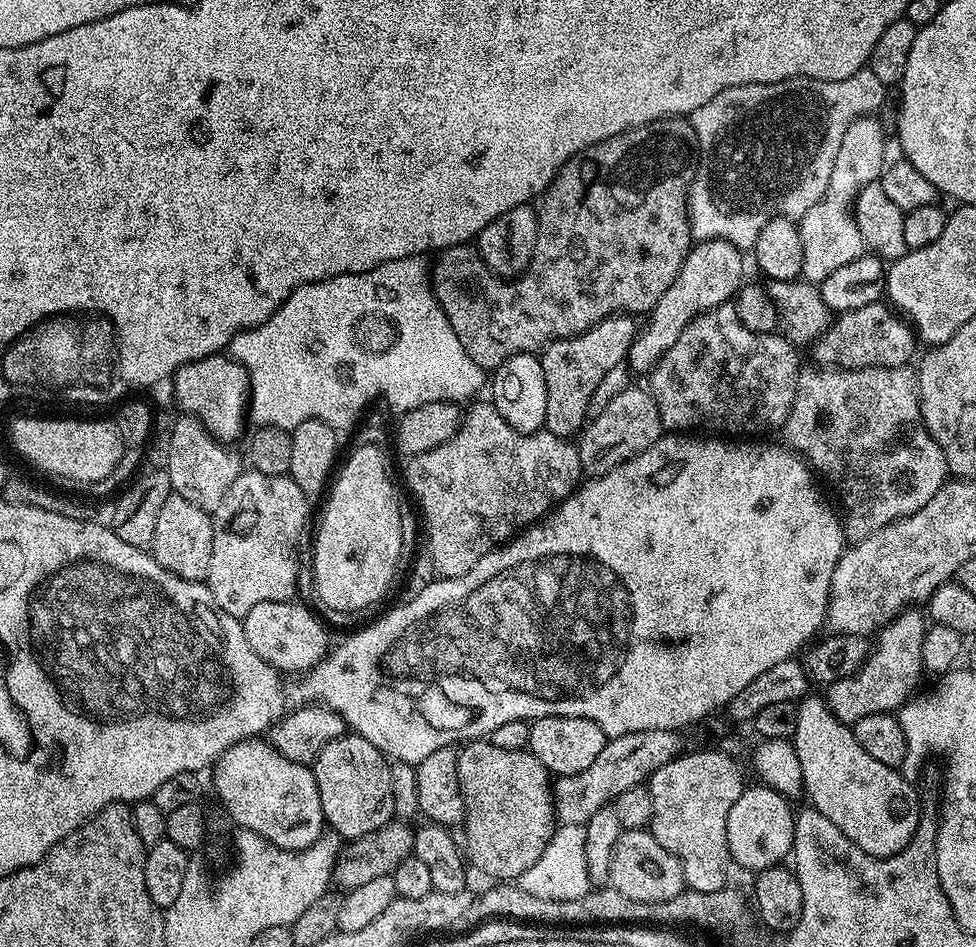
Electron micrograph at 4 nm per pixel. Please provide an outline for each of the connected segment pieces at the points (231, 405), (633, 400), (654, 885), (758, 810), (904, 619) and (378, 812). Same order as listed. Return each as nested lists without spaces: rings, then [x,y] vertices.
[[[217,354],[207,356],[205,360],[195,360],[181,366],[171,377],[172,392],[176,395],[176,404],[181,413],[197,416],[203,424],[208,427],[208,433],[217,440],[233,442],[244,432],[244,420],[246,424],[246,413],[250,408],[250,393],[248,390],[248,371],[242,367],[231,355]]]
[[[629,386],[626,390],[622,390],[622,394],[618,394],[618,398],[611,400],[606,410],[591,417],[586,427],[579,433],[581,469],[589,477],[606,474],[622,462],[634,458],[642,450],[654,446],[654,442],[658,442],[665,432],[656,399],[653,398],[651,391],[647,387]]]
[[[629,828],[621,831],[620,837],[617,838],[616,848],[613,850],[609,877],[611,887],[626,894],[626,898],[634,898],[634,902],[666,902],[666,898],[674,898],[674,894],[684,891],[686,887],[678,858],[674,858],[670,850],[663,848],[652,837],[651,831],[642,828]]]
[[[756,782],[756,785],[745,787],[744,793],[734,802],[730,809],[730,818],[726,818],[726,842],[731,863],[745,868],[751,874],[759,874],[766,868],[777,867],[783,856],[792,851],[794,826],[797,817],[792,816],[793,806],[783,794],[772,787]]]
[[[923,611],[899,612],[890,623],[875,633],[874,643],[863,666],[850,678],[827,685],[828,708],[843,724],[857,724],[862,718],[870,718],[870,714],[895,713],[908,703],[913,695],[912,690],[924,672],[922,638],[925,627],[926,616]]]
[[[355,734],[334,738],[334,742],[322,746],[317,754],[311,770],[316,776],[327,827],[337,836],[357,840],[359,836],[377,832],[395,813],[394,798],[390,794],[390,768],[387,763],[380,764],[380,760],[378,746]]]

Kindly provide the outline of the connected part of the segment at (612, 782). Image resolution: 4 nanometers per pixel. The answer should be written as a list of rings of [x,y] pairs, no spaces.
[[[635,731],[634,734],[611,737],[606,746],[602,748],[602,753],[590,762],[590,766],[579,771],[578,774],[559,776],[555,779],[553,800],[556,804],[557,819],[563,824],[585,825],[600,807],[613,803],[618,794],[622,794],[631,786],[645,783],[659,766],[681,755],[684,746],[679,736],[681,735],[677,731]]]

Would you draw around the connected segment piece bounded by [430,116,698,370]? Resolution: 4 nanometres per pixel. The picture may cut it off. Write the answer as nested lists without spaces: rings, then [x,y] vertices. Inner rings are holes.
[[[669,116],[662,120],[655,120],[649,124],[640,124],[637,128],[627,128],[613,136],[607,136],[602,142],[586,146],[582,151],[574,153],[568,161],[558,170],[558,174],[548,185],[548,191],[539,201],[538,215],[536,217],[536,241],[534,254],[528,263],[528,269],[521,272],[518,278],[501,278],[493,276],[490,269],[484,265],[480,256],[480,249],[471,243],[455,244],[449,248],[439,249],[436,261],[430,264],[430,283],[436,301],[442,306],[454,334],[458,334],[458,342],[462,342],[462,350],[470,354],[470,358],[478,367],[485,370],[495,370],[502,366],[512,356],[519,352],[539,353],[541,349],[567,336],[577,336],[590,330],[600,320],[607,316],[617,314],[647,314],[652,307],[670,290],[674,278],[678,278],[678,270],[682,270],[685,258],[693,246],[692,223],[688,221],[688,188],[696,177],[698,163],[698,149],[696,146],[696,131],[691,119],[683,116]]]

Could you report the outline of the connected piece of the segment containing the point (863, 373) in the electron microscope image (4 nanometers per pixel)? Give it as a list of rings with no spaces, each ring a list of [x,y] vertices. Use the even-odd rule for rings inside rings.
[[[908,366],[902,368],[811,367],[805,367],[800,373],[796,383],[792,413],[789,414],[788,421],[784,423],[782,435],[785,436],[783,439],[786,441],[787,447],[794,452],[799,452],[808,461],[808,466],[813,473],[820,478],[825,476],[832,483],[833,490],[840,495],[840,500],[844,503],[845,510],[848,511],[848,517],[845,515],[842,520],[845,541],[855,542],[862,538],[870,538],[870,534],[874,534],[874,530],[882,530],[882,526],[903,516],[914,514],[914,510],[922,510],[922,506],[926,506],[926,502],[930,502],[930,498],[934,498],[934,494],[938,494],[940,487],[949,479],[950,473],[938,442],[934,442],[932,435],[924,428],[924,419],[920,417],[920,382],[917,373]]]

